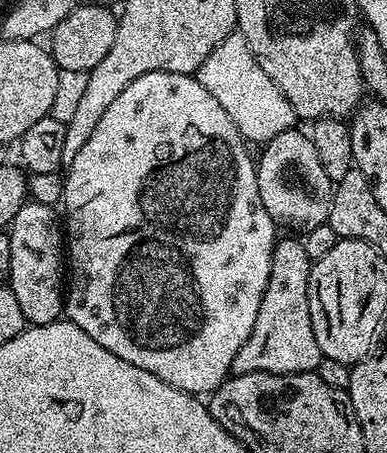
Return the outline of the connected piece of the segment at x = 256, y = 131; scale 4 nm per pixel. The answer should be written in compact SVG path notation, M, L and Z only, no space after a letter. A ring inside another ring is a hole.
M241 34L225 37L225 41L221 41L221 45L217 45L217 49L209 53L209 57L205 57L205 61L199 66L197 78L201 85L205 85L205 89L209 89L209 93L213 93L221 109L229 113L229 121L233 121L248 144L267 144L278 134L296 126L297 116L293 105L289 105L285 93L281 93L281 89L273 85L269 73L265 73L265 69L257 65L257 56L251 52L249 41L245 41Z

